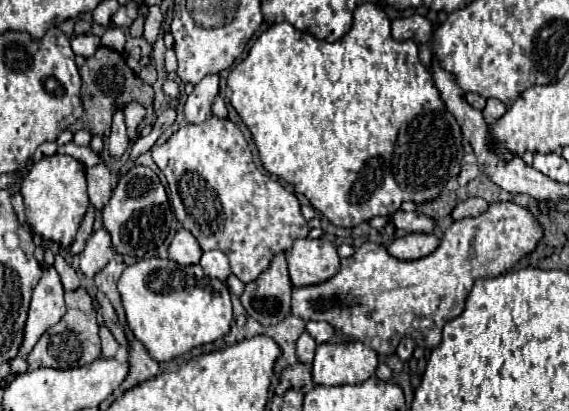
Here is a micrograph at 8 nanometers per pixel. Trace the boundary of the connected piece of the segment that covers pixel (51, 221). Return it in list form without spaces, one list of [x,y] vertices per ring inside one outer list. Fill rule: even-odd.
[[[64,154],[42,158],[32,166],[28,176],[22,180],[20,192],[24,196],[26,220],[34,228],[34,232],[40,234],[42,238],[58,242],[60,246],[68,246],[74,240],[80,228],[80,222],[90,206],[88,194],[86,194],[84,164]]]

